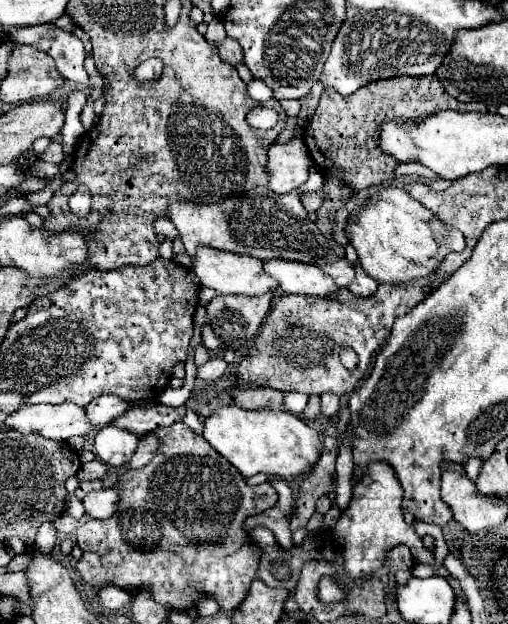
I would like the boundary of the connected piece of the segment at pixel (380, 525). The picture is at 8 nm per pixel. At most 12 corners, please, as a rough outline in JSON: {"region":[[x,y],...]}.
{"region":[[382,462],[354,486],[334,526],[344,570],[360,578],[406,544],[434,554],[404,520],[404,490]]}

